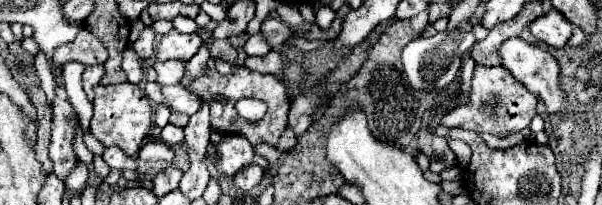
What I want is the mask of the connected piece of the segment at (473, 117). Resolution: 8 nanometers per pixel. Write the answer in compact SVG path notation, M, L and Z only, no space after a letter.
M476 66L472 78L470 102L454 108L444 116L442 124L448 128L464 128L472 132L490 132L494 136L508 136L512 132L520 132L528 128L530 120L536 114L536 96L526 90L504 66Z

